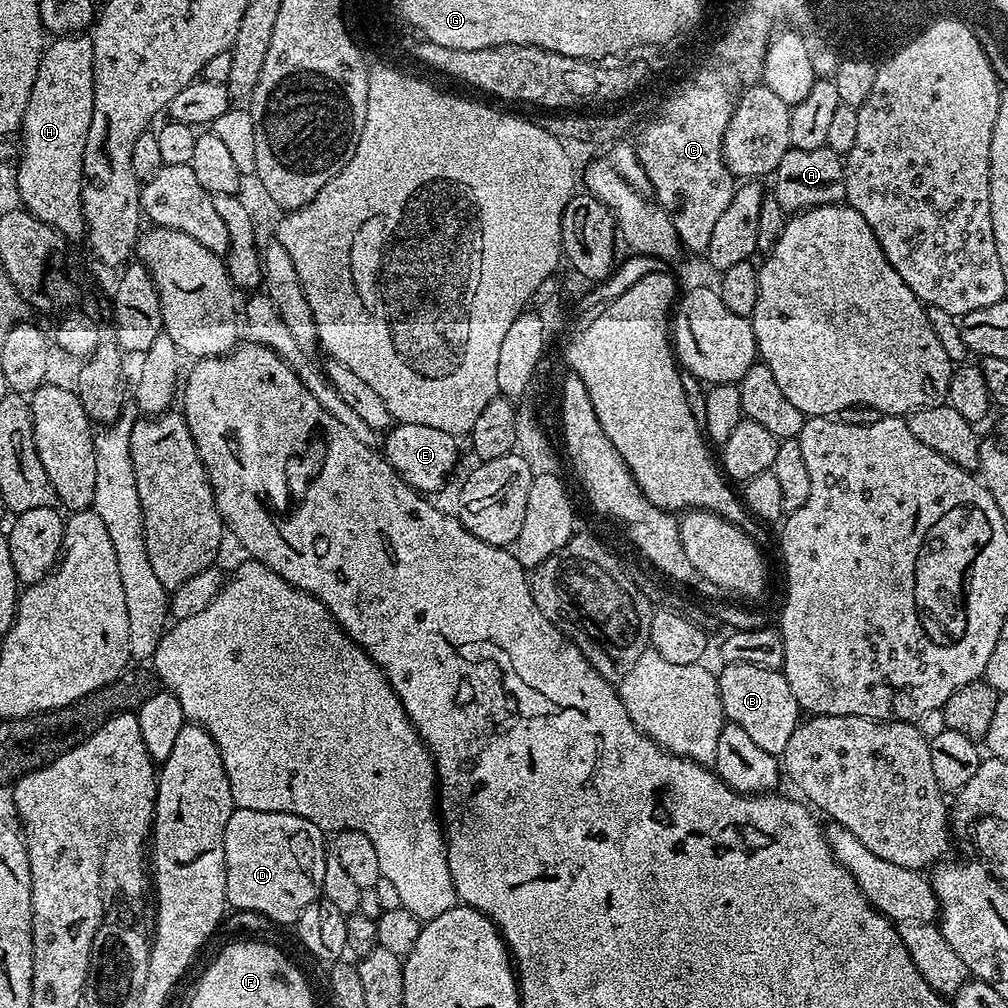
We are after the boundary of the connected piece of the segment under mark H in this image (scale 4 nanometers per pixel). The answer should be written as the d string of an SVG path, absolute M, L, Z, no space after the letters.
M77 34L53 39L40 54L38 74L34 78L26 110L20 117L18 159L14 164L20 203L33 216L55 228L65 238L83 237L86 232L80 183L84 177L86 134L90 134L90 118L94 118L93 78L94 50L87 35Z

